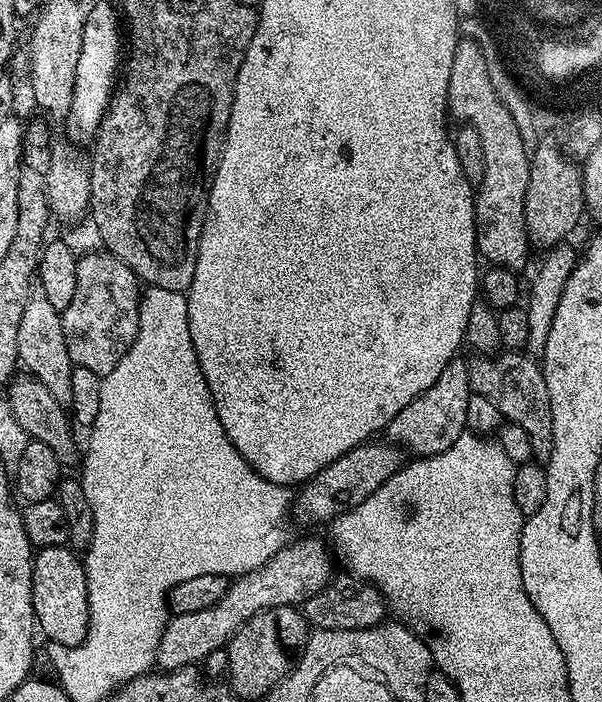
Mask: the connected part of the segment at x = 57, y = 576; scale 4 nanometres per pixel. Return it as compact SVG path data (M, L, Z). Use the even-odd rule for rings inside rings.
M50 546L35 553L32 562L32 615L39 631L41 628L51 643L62 646L83 644L90 622L87 581L83 559L71 547Z

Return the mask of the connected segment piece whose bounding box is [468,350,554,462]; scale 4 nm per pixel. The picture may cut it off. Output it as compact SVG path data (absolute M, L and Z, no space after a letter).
M504 350L495 358L489 359L489 364L469 367L468 377L473 392L482 394L498 406L501 417L509 424L522 426L530 438L532 455L537 461L547 462L552 456L554 442L554 422L550 410L550 390L546 386L543 367L532 360L531 355L520 350Z

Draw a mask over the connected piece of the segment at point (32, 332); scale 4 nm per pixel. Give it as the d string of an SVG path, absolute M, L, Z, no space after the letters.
M43 294L33 295L32 301L22 314L22 323L18 325L18 354L20 355L19 363L23 367L24 364L28 367L25 369L35 380L42 382L42 386L46 386L50 394L54 394L59 404L71 405L70 374L74 365L70 358L70 350L66 350L62 313L54 310L54 306L50 306L50 302Z

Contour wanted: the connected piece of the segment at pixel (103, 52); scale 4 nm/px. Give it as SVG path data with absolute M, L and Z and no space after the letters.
M96 4L92 9L87 9L84 18L82 54L78 54L72 108L66 117L68 132L73 136L73 141L84 140L87 136L88 139L95 137L104 121L104 113L108 111L114 95L114 85L122 68L122 24L121 21L120 24L116 21L117 9L113 5L112 8L108 4Z

